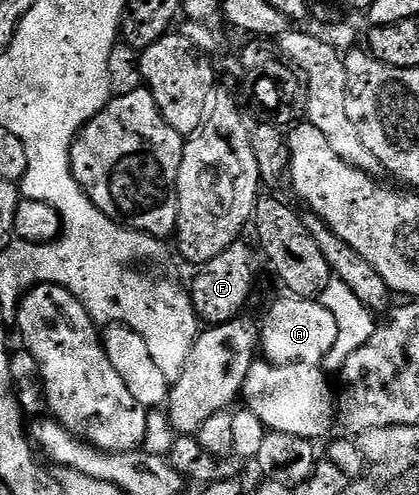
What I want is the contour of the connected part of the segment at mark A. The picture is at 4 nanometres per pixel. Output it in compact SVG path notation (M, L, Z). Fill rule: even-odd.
M285 295L282 298L282 301L277 301L270 307L269 314L265 317L265 326L262 324L259 329L259 349L264 360L277 367L320 366L335 343L333 337L335 320L331 317L330 311L327 311L317 299L292 295Z

